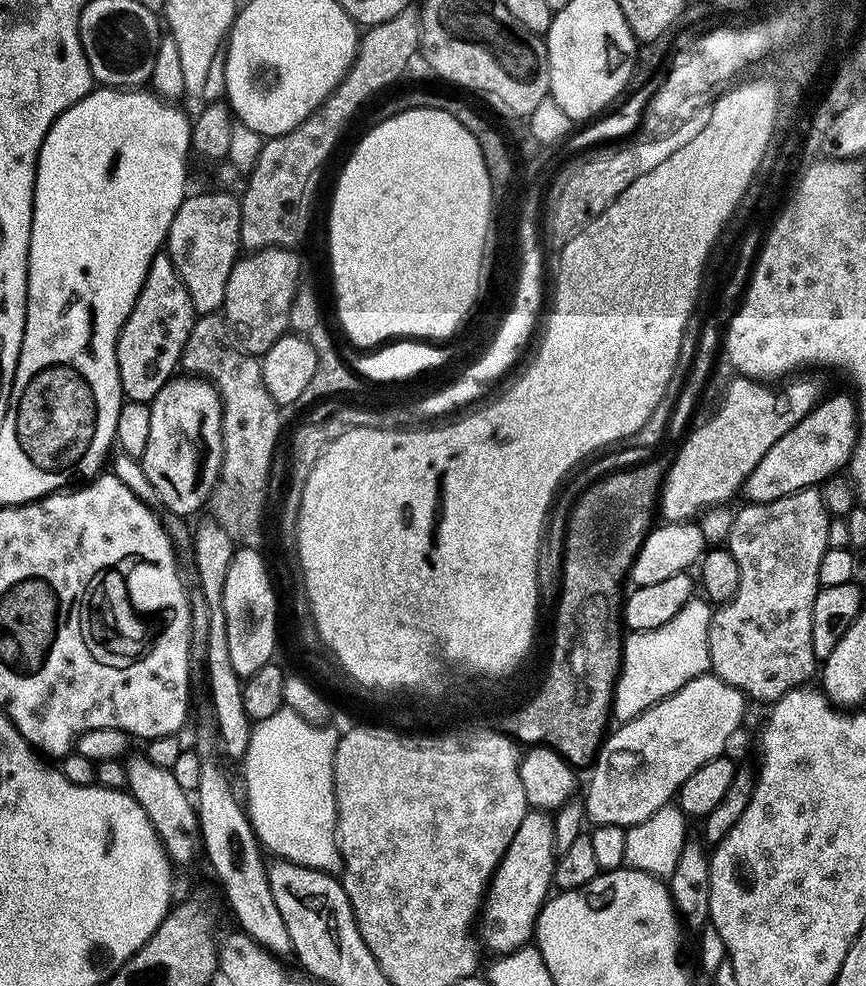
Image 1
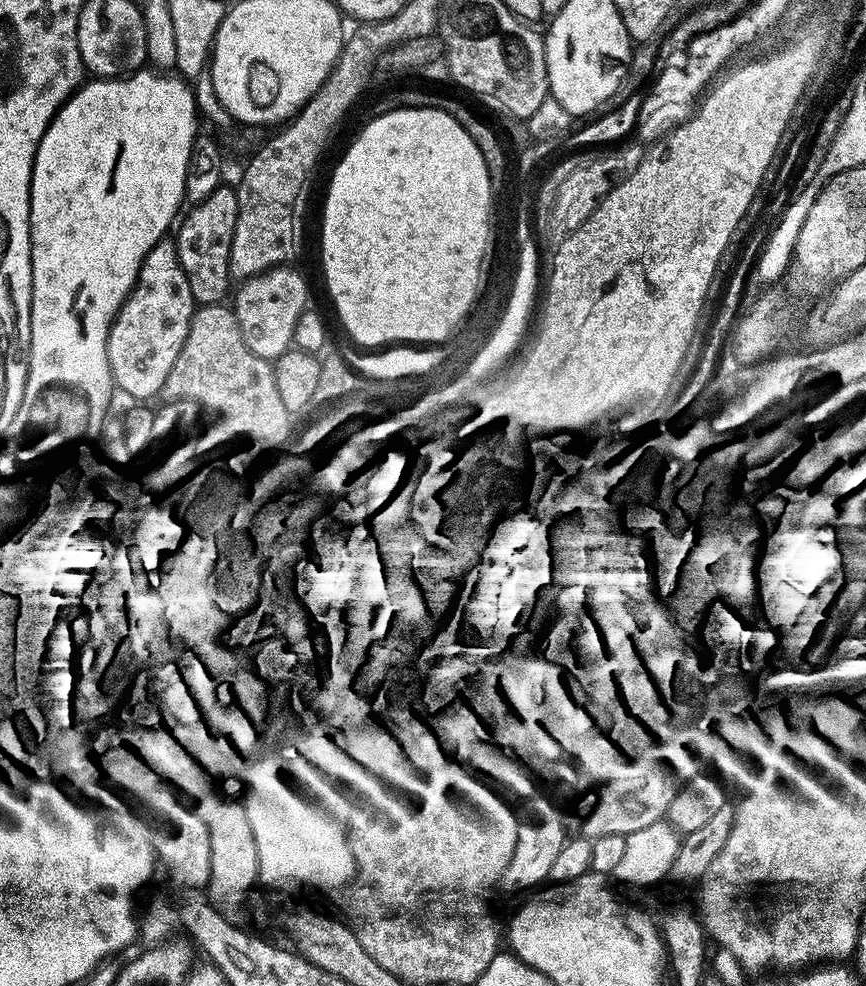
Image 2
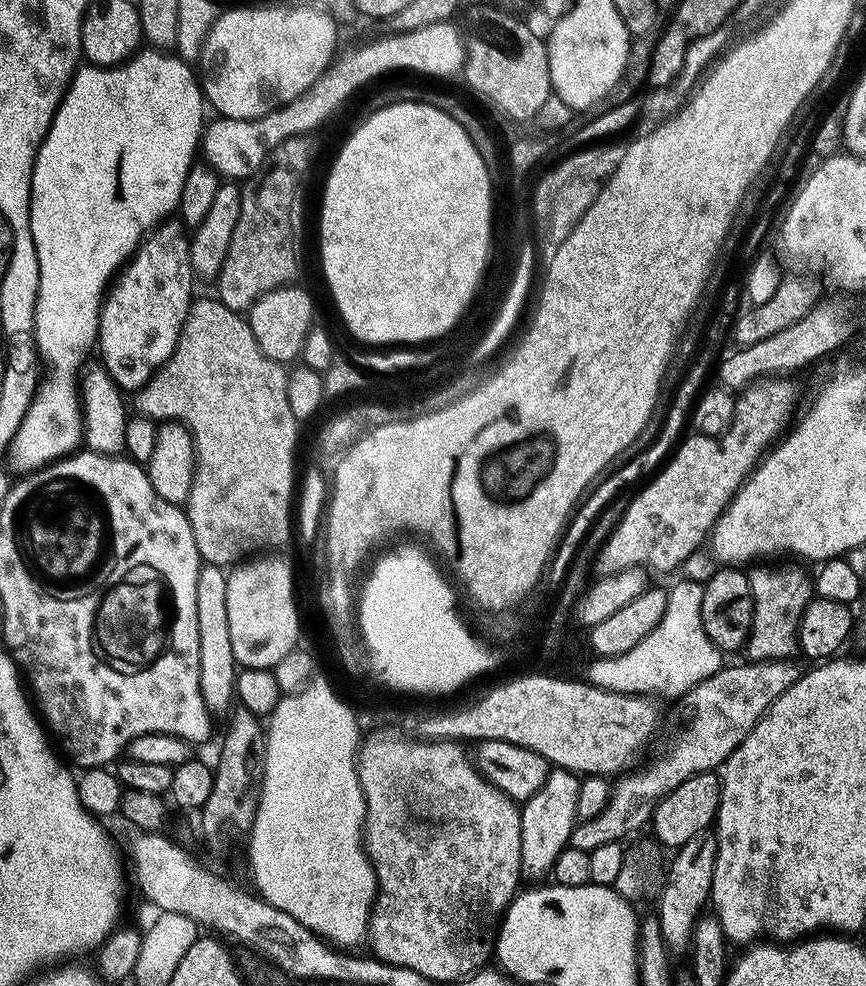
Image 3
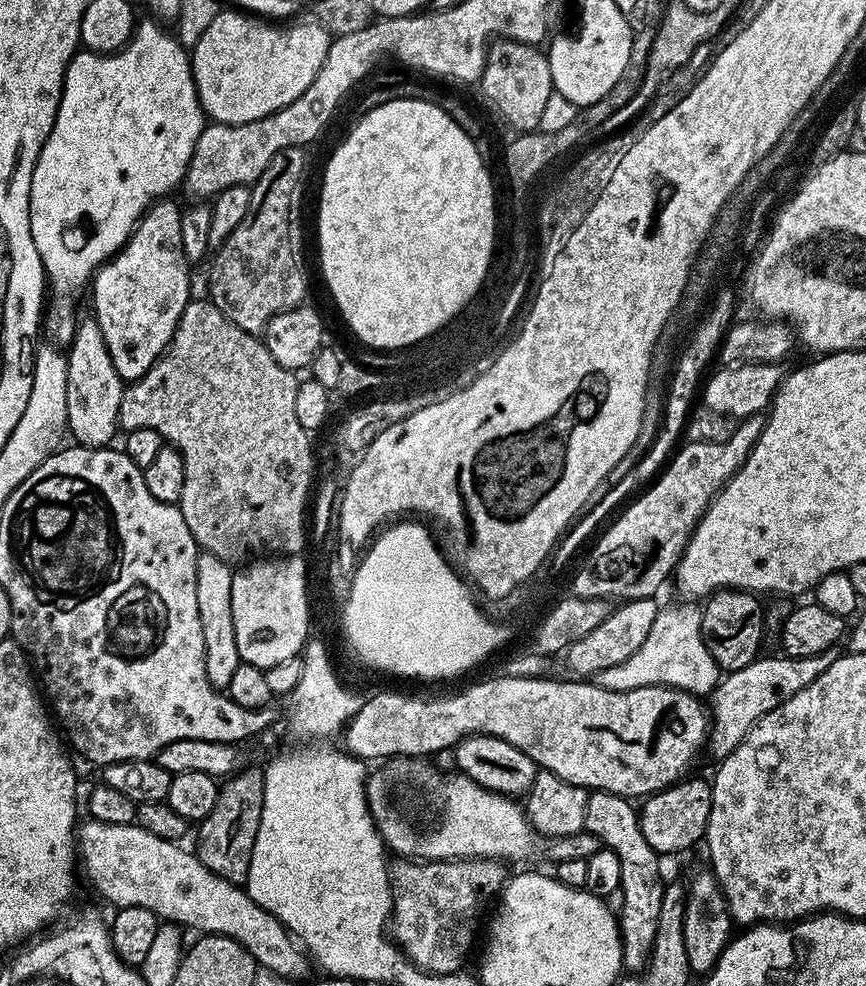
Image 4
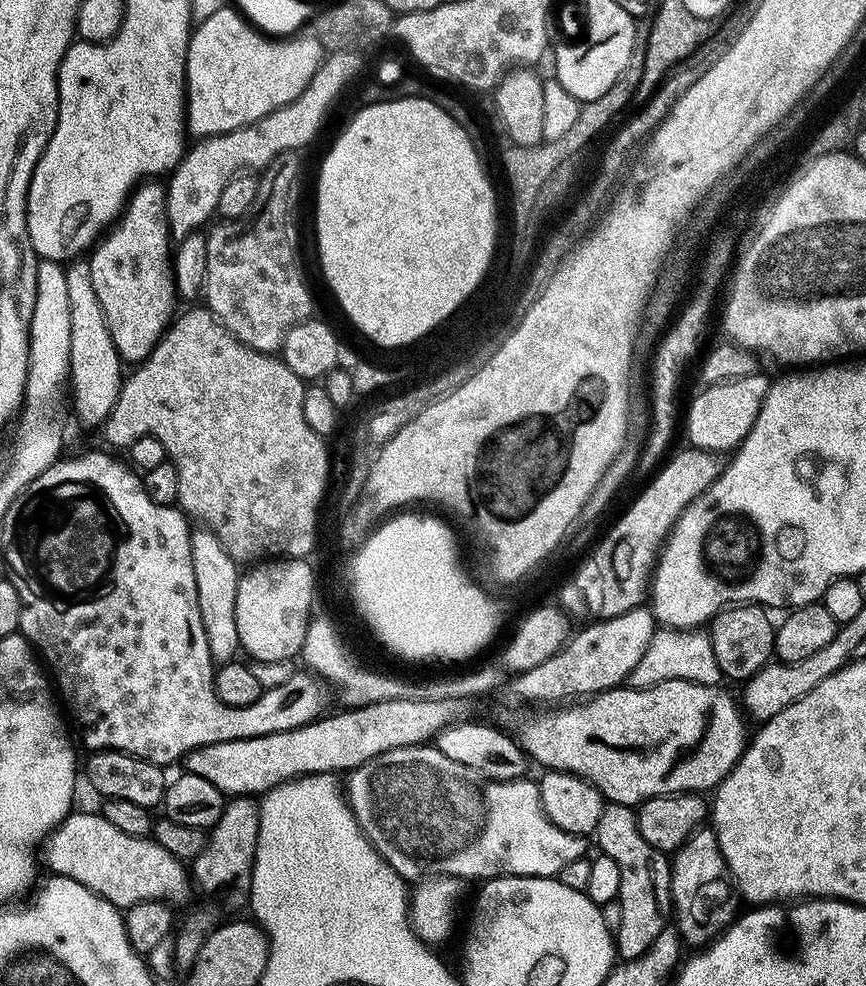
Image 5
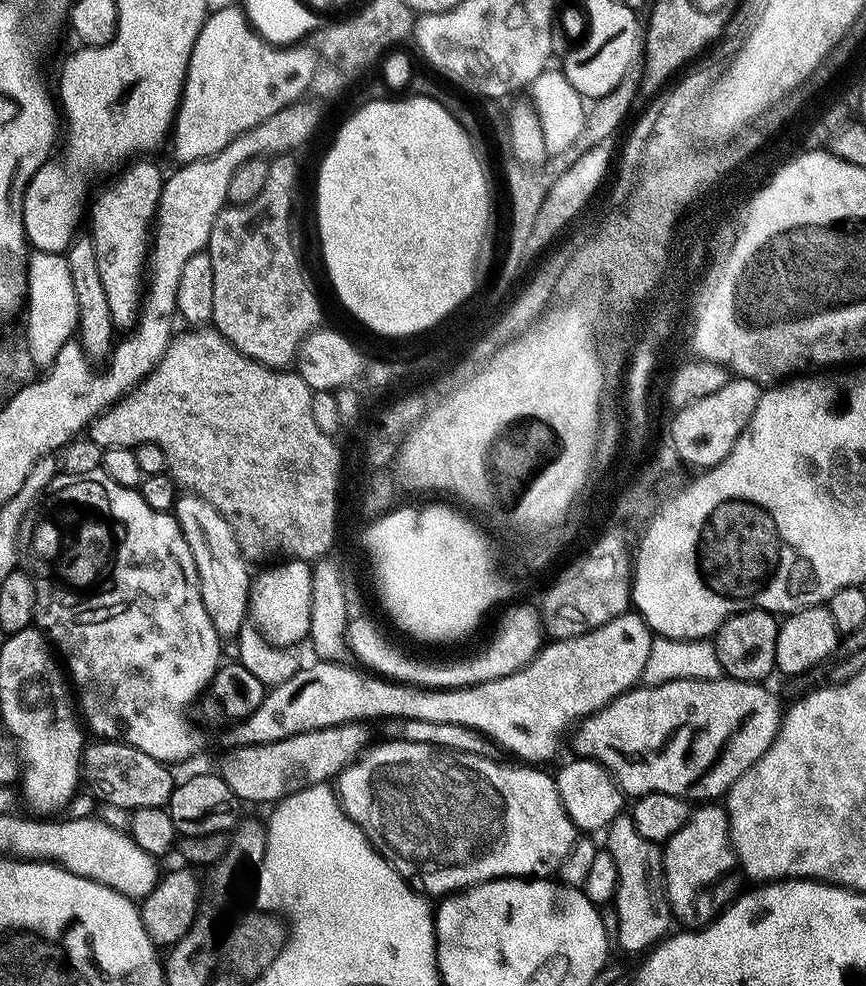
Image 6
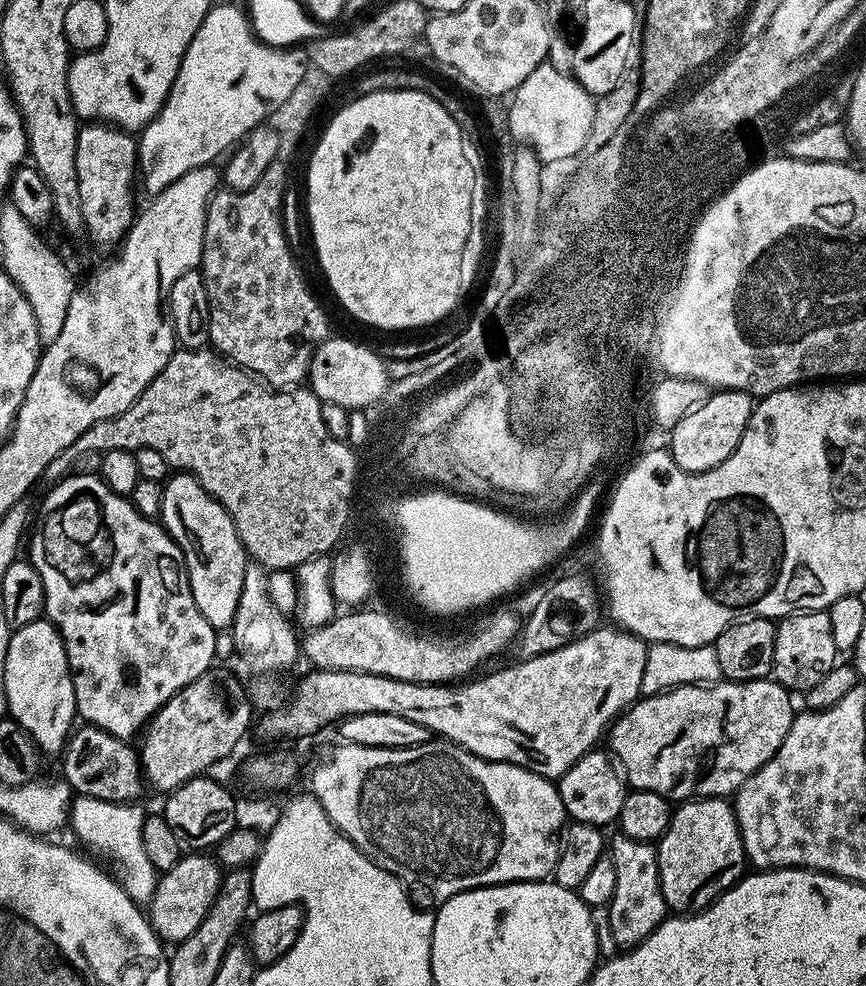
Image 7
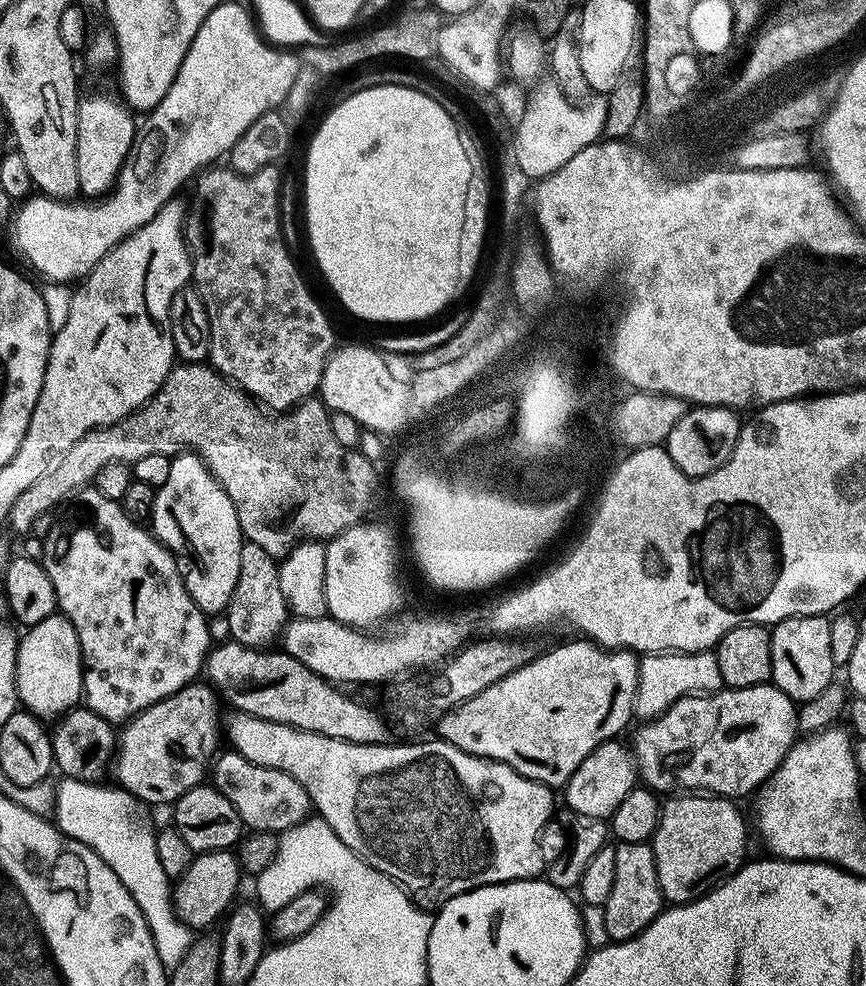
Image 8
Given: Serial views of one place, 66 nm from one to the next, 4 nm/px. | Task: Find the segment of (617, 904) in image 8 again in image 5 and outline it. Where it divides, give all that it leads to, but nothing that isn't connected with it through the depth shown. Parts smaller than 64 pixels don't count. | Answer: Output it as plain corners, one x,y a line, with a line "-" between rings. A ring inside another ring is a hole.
605,803
598,818
594,844
595,840
603,855
618,862
618,874
622,874
618,897
620,925
615,925
614,943
620,960
633,960
650,950
654,938
658,938
669,923
672,912
672,865
665,853
642,838
636,812
626,804

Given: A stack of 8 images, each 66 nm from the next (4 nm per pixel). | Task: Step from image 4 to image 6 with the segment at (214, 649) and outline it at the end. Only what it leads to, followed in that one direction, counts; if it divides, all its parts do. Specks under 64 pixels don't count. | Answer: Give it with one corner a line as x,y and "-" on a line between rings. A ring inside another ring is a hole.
177,495
174,515
186,538
186,546
190,546
190,554
194,554
202,606
206,606
206,614
210,614
210,622
214,626
217,637
236,638
240,628
246,624
246,619
249,617
249,561
245,560
244,555
240,553
240,547
226,518
222,518
218,510
214,510
214,506
210,506
210,502
206,502
201,496

